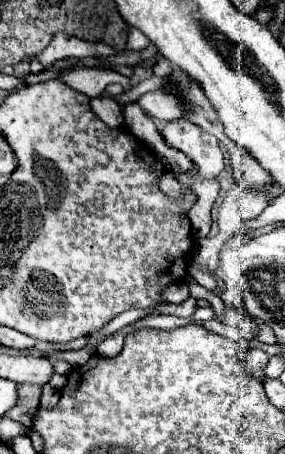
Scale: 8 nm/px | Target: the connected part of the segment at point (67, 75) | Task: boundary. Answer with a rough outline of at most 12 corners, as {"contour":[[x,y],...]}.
{"contour":[[67,68],[61,82],[90,98],[101,96],[104,85],[129,78],[109,68]]}

